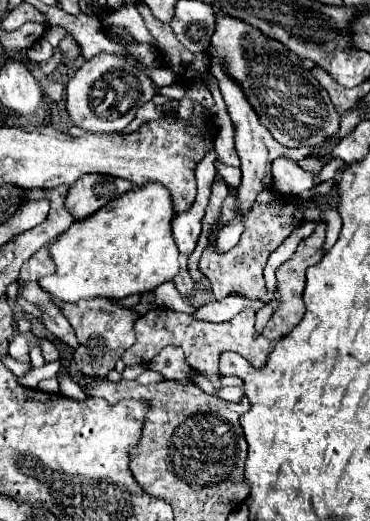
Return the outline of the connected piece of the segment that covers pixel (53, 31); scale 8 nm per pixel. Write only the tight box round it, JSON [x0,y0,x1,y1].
[45,25,65,47]

